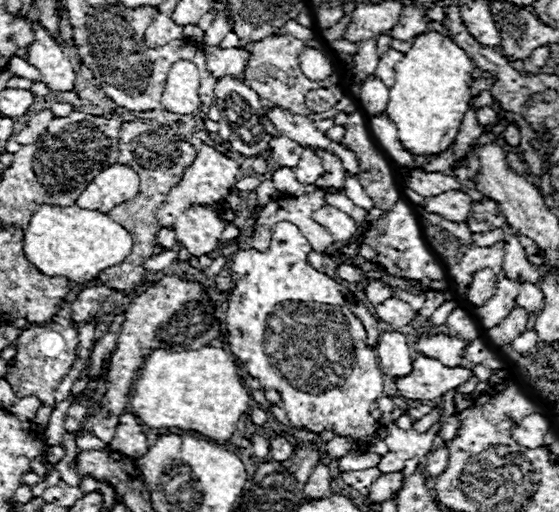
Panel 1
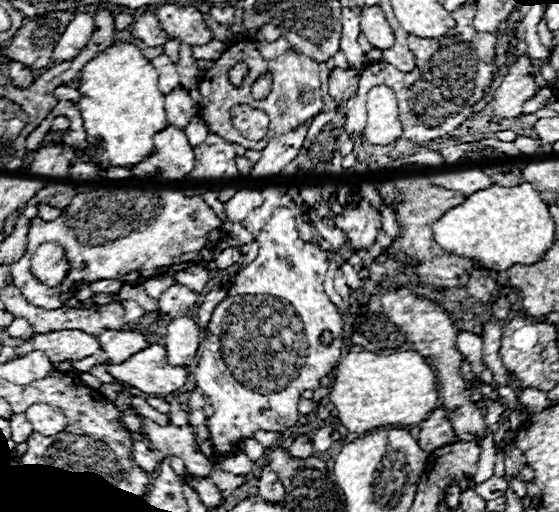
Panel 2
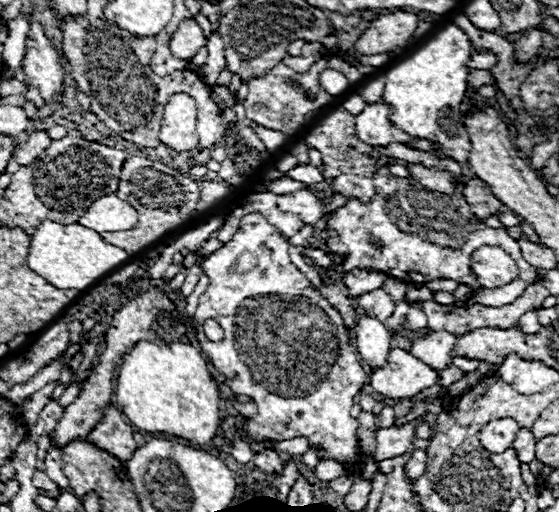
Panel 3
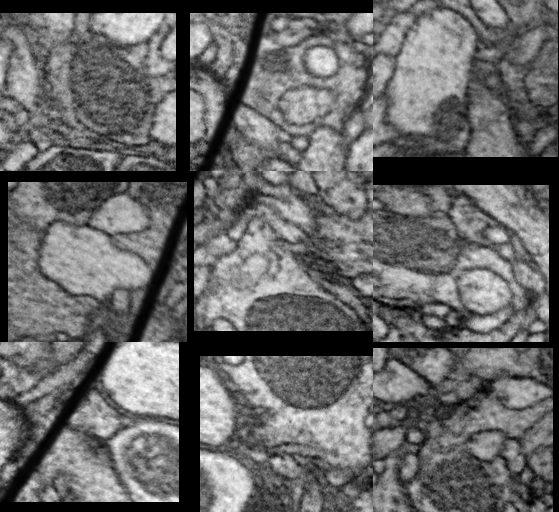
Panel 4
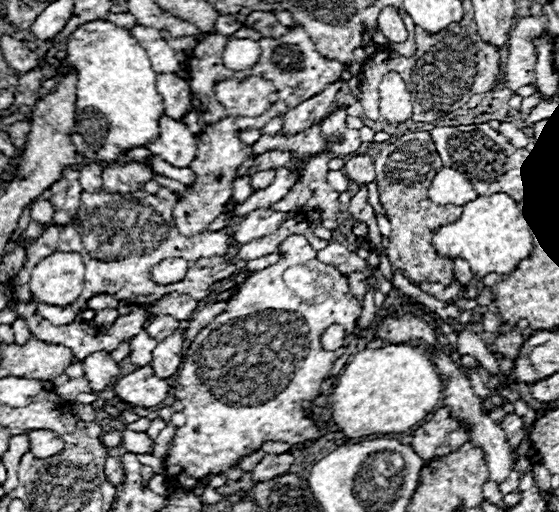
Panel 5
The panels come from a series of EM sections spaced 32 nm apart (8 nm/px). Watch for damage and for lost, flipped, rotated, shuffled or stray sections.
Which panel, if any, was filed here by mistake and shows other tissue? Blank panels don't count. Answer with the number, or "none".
none

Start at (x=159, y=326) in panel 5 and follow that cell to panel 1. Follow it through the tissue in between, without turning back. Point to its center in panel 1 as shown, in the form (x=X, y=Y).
(x=395, y=312)

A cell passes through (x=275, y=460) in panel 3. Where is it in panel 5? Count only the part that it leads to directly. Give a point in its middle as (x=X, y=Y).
(x=271, y=465)

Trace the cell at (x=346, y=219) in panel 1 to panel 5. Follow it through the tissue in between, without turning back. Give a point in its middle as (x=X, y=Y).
(x=259, y=223)

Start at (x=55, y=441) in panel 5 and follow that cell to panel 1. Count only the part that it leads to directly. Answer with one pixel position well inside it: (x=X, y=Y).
(x=531, y=433)

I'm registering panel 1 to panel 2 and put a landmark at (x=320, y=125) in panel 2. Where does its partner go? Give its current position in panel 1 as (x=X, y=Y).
(x=246, y=98)

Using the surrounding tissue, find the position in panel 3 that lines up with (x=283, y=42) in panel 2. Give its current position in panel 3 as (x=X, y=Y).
(x=284, y=57)

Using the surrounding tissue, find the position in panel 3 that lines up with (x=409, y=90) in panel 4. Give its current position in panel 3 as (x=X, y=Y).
(x=404, y=99)

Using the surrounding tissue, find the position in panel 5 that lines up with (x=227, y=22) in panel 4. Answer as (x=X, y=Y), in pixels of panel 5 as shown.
(x=363, y=3)

